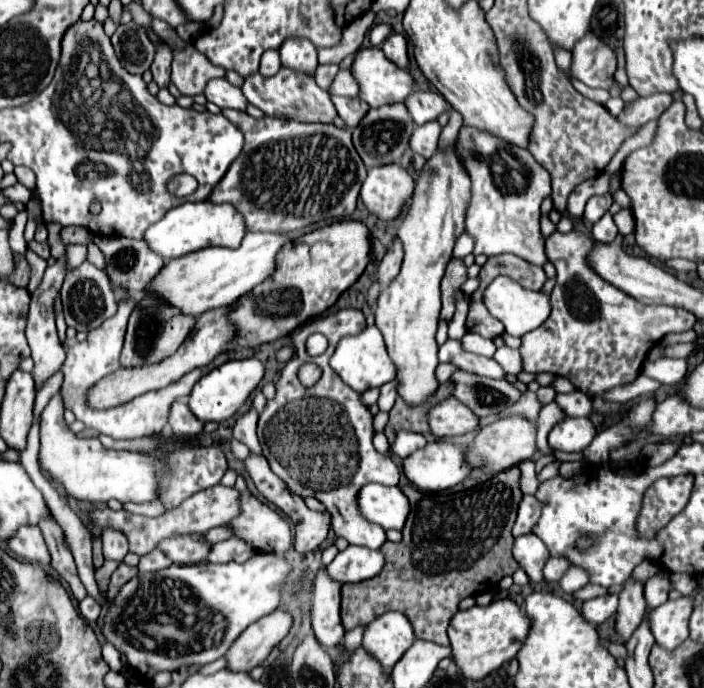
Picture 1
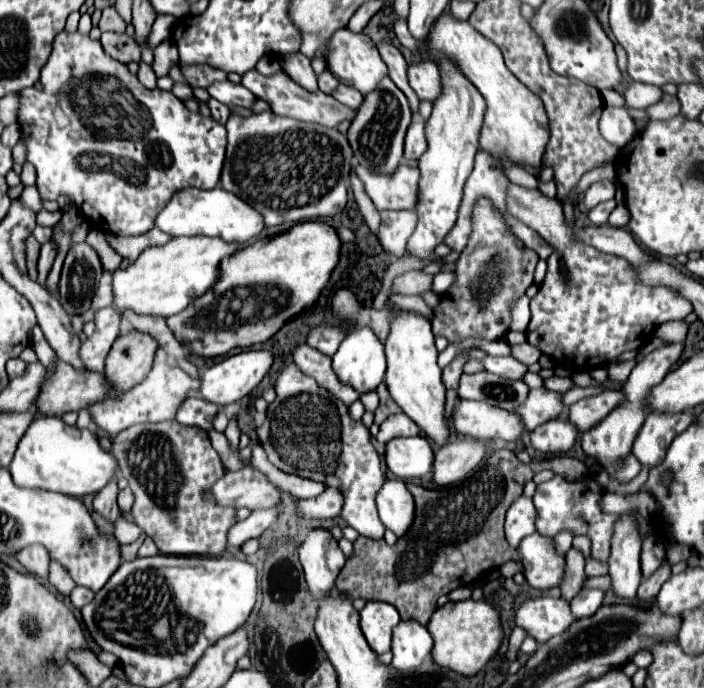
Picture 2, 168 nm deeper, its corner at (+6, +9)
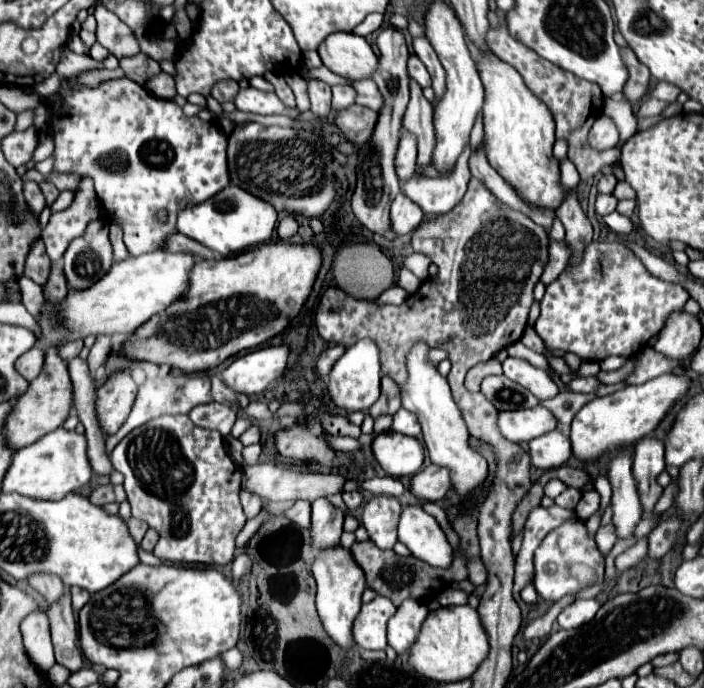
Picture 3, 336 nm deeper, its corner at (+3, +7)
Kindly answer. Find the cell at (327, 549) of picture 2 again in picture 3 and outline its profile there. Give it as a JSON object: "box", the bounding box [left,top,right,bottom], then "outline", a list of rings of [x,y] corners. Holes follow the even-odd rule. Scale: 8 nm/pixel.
{"box":[311,499,343,551],"outline":[[[317,499],[311,505],[311,547],[323,551],[339,545],[343,533],[343,511],[335,509],[327,499]]]}

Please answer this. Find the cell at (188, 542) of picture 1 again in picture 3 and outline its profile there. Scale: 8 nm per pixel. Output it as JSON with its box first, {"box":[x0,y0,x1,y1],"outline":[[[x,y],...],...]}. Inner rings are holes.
{"box":[111,415,247,565],"outline":[[[163,415],[123,437],[111,461],[125,477],[133,517],[159,533],[155,557],[163,563],[227,565],[233,561],[235,539],[247,517],[239,501],[241,467],[229,459],[219,431],[201,429],[187,415]]]}

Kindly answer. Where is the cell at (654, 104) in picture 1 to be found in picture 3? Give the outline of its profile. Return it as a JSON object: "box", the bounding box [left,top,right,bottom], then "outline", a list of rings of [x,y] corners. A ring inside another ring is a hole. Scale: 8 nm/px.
{"box":[589,115,619,149],"outline":[[[601,115],[593,123],[593,127],[589,131],[589,143],[595,149],[609,149],[609,147],[615,147],[619,143],[619,131],[617,131],[611,117]]]}

